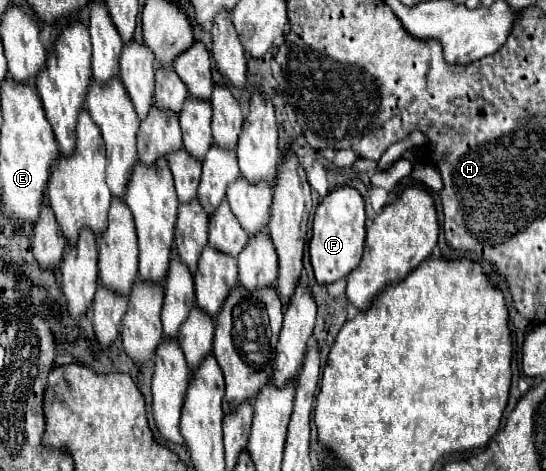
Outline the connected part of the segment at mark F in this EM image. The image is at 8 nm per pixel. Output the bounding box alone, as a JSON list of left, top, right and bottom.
[310,186,366,284]

